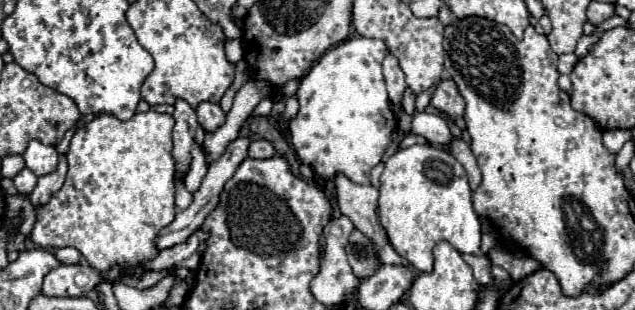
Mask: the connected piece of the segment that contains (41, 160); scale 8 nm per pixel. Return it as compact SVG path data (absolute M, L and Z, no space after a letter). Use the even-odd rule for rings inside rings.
M35 139L29 143L29 147L27 147L25 155L23 155L27 169L31 169L37 177L53 173L57 169L57 163L59 163L57 157L59 155L57 155L55 147L43 145L43 143L35 141Z

